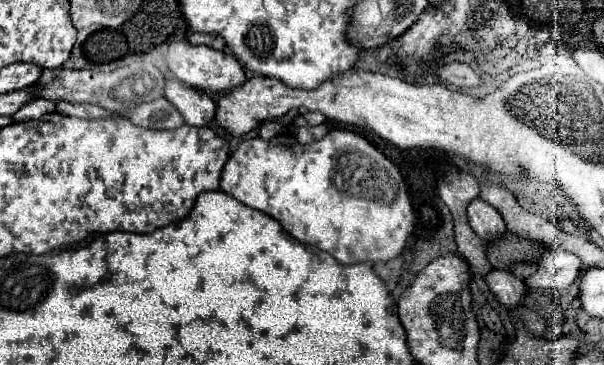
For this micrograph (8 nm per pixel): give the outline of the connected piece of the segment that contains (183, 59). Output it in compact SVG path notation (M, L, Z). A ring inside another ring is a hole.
M171 42L167 50L167 66L181 82L203 92L229 92L233 88L241 88L247 82L245 70L235 60L233 54L225 54L209 46L191 46L189 42Z

